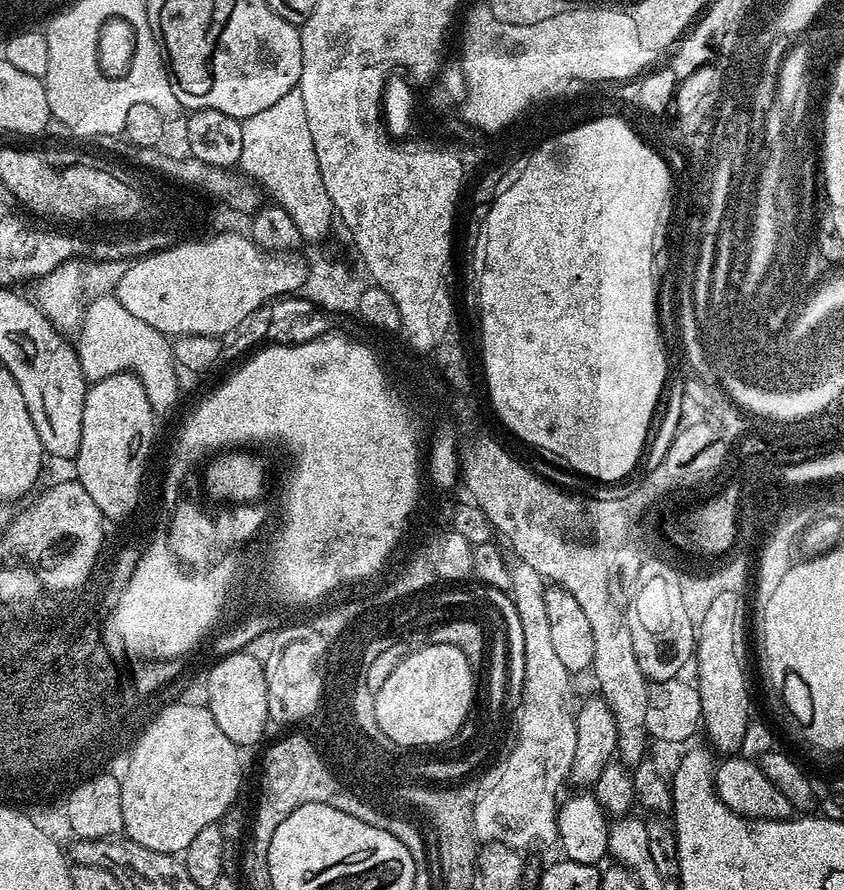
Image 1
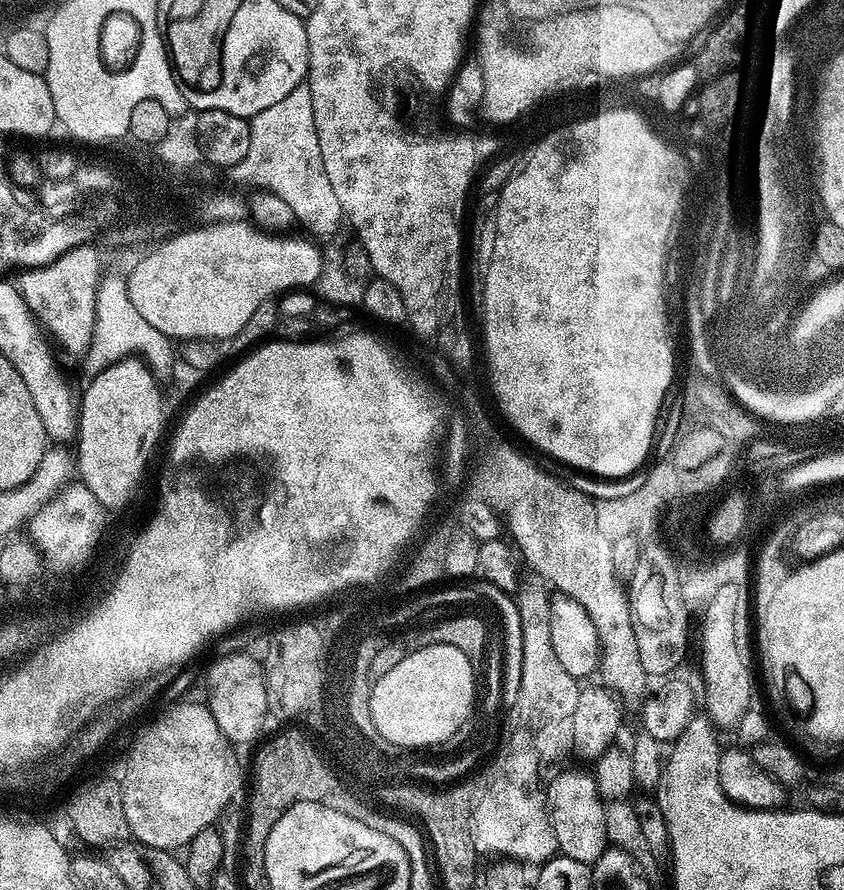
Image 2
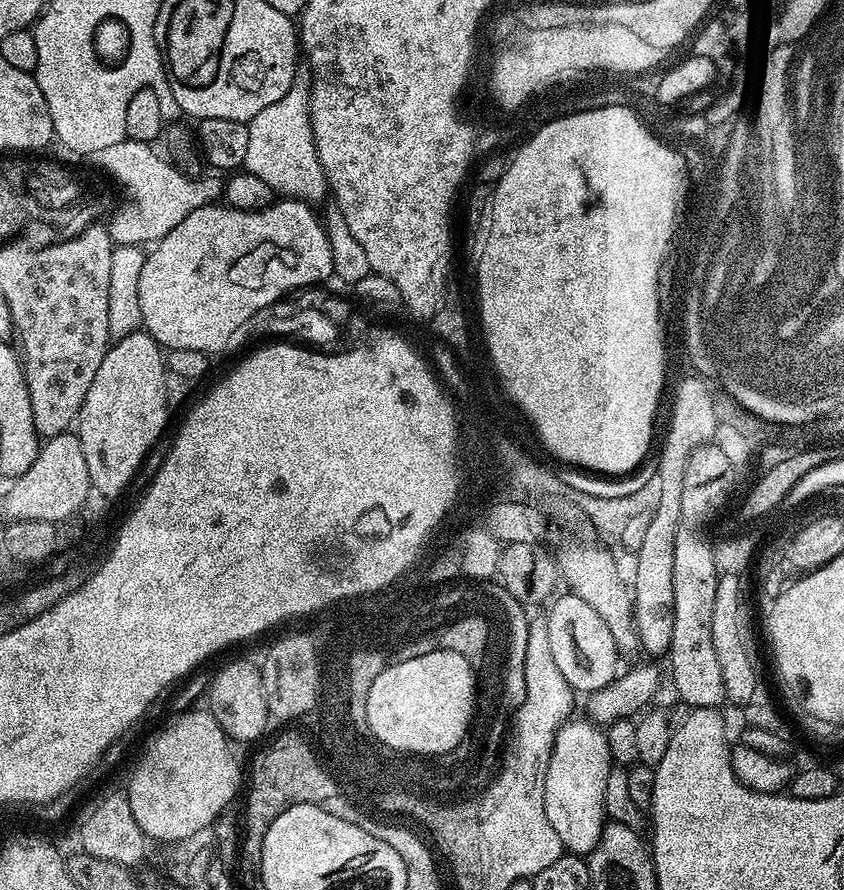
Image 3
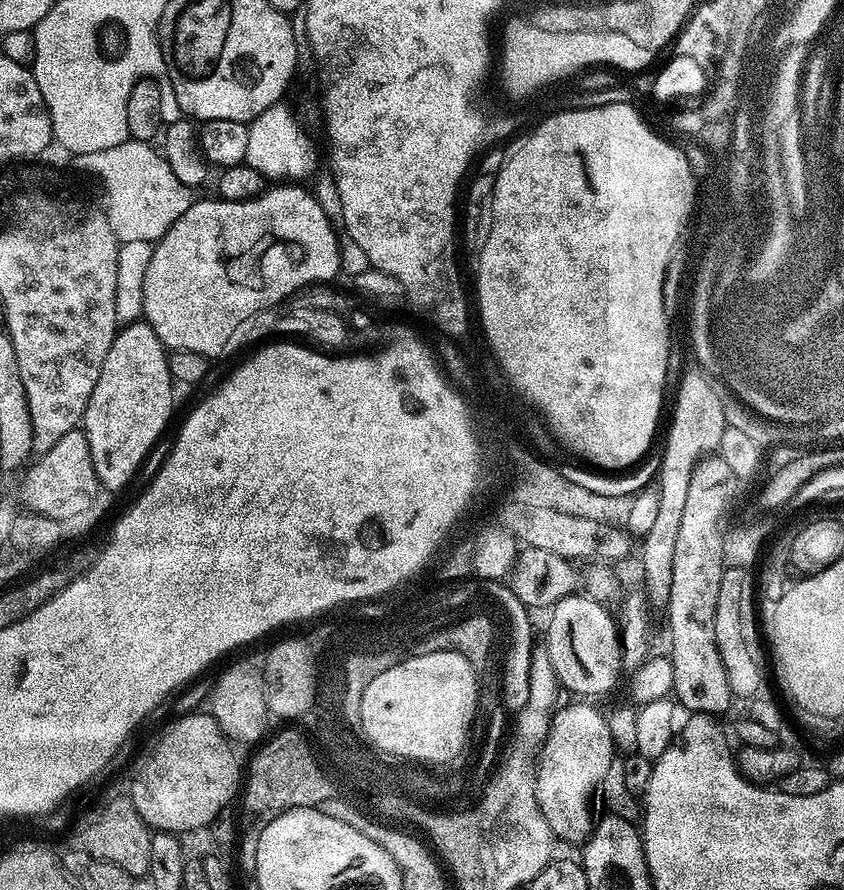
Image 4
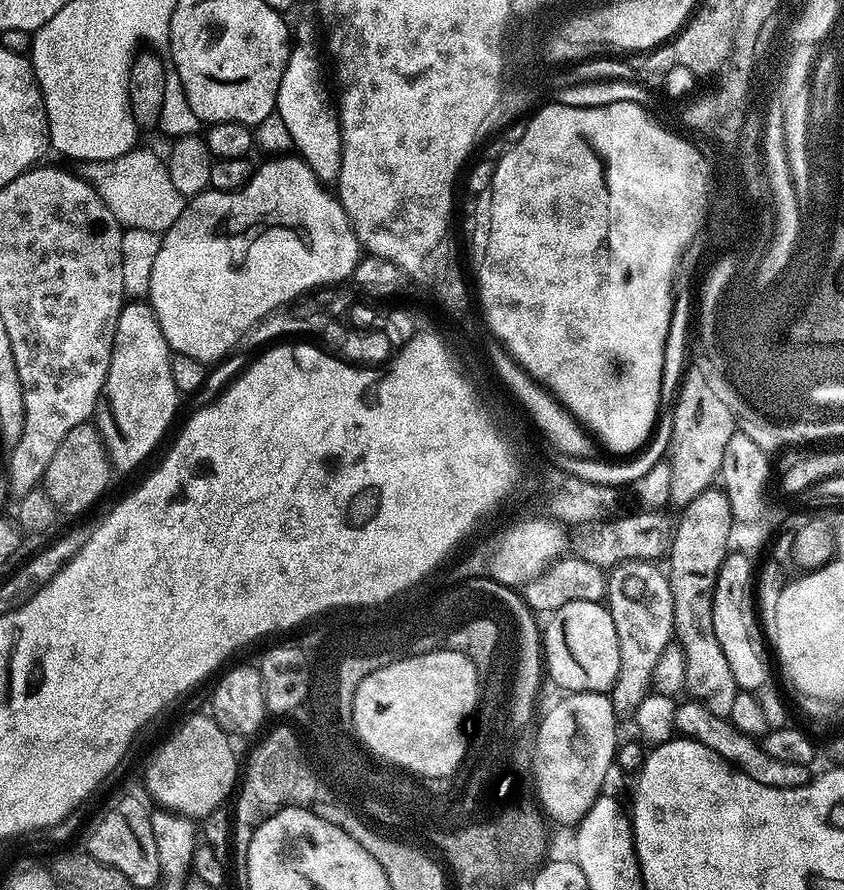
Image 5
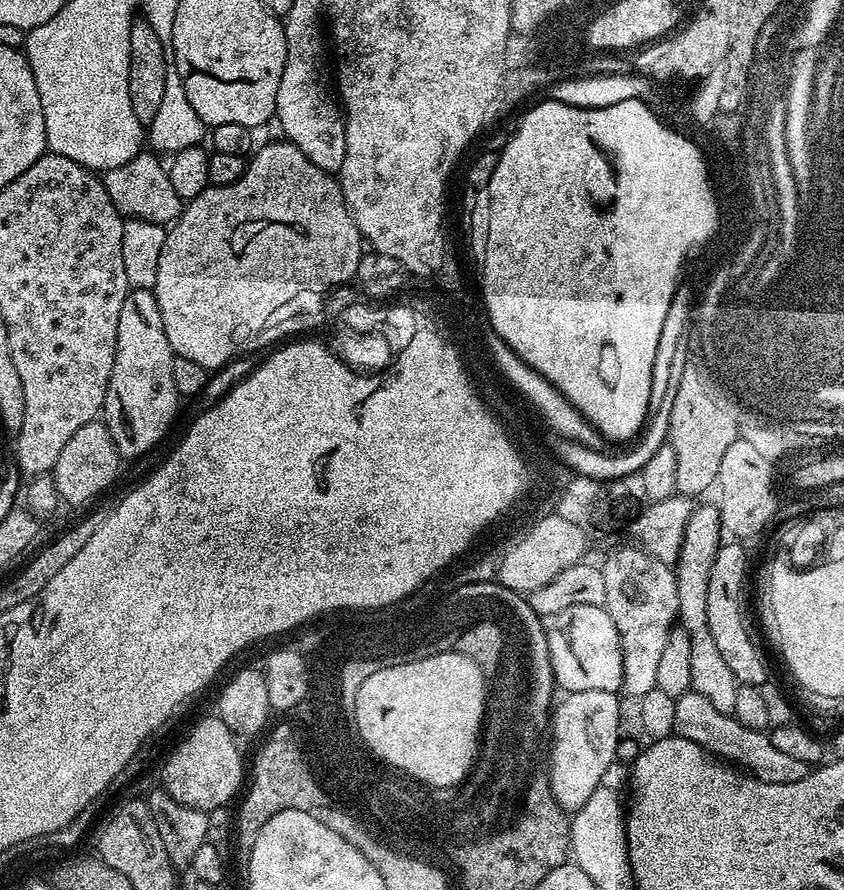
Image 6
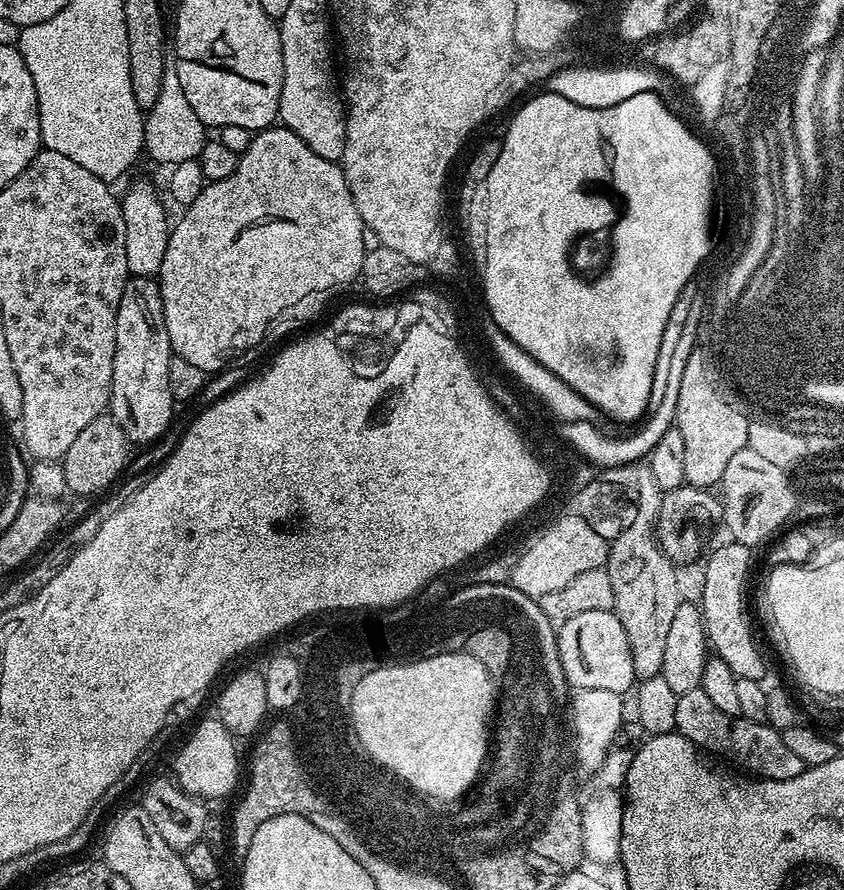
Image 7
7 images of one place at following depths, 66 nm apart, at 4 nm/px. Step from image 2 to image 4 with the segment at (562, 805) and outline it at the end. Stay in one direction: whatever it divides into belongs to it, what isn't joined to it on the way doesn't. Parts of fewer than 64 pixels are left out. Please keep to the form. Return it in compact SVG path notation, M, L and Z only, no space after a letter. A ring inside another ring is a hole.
M576 703L580 704L561 707L552 717L548 737L539 750L536 762L536 796L542 816L549 823L555 839L579 845L592 833L592 795L597 795L603 775L614 759L614 745L607 715L592 705L595 703Z

